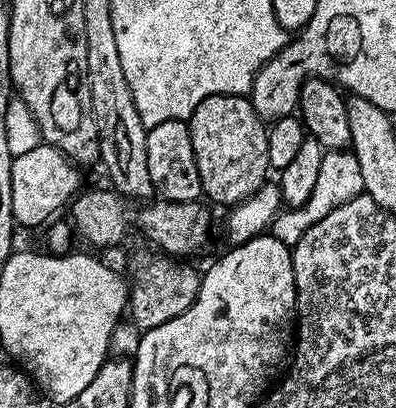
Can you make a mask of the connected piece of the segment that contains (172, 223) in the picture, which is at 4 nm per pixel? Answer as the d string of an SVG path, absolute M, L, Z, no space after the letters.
M85 191L81 196L74 198L72 226L76 234L81 235L89 243L97 247L109 247L112 243L121 243L129 226L137 219L137 227L154 243L152 246L170 257L189 257L196 251L201 251L209 243L209 234L213 231L213 215L204 207L204 202L198 201L171 201L158 198L156 201L146 202L136 211L136 206L130 200L120 195L118 191Z

